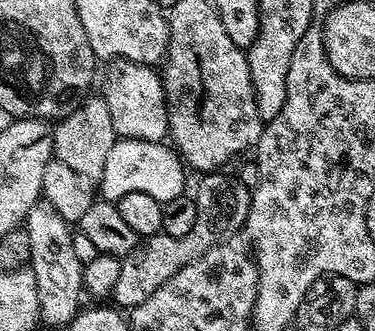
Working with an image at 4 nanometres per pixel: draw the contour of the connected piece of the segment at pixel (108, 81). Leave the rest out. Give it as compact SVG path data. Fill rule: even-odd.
M117 59L110 64L103 79L101 98L109 105L109 117L113 117L113 129L120 139L136 138L137 141L160 142L168 138L167 95L163 91L160 72L155 67Z

